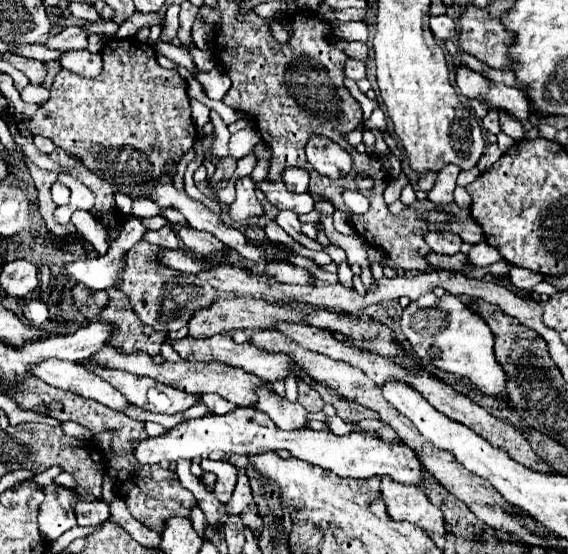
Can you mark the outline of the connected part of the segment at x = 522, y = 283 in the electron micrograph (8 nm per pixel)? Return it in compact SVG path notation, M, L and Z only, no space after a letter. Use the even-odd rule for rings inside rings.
M511 267L509 277L511 277L513 285L519 289L533 289L537 283L541 283L545 279L541 273L535 273L535 271L523 269L523 267Z

